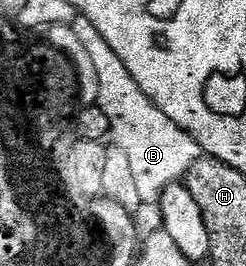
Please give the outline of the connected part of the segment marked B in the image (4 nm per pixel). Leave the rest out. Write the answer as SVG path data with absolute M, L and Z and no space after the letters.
M79 16L73 21L72 27L95 68L95 76L99 79L97 105L107 112L107 120L111 120L111 138L116 149L122 150L131 164L131 176L135 176L139 200L146 207L156 207L165 189L178 185L190 168L203 157L202 148L145 95L139 84L135 84L135 76L127 72L127 64L115 56L111 44L103 40L99 28L95 28L91 20Z

